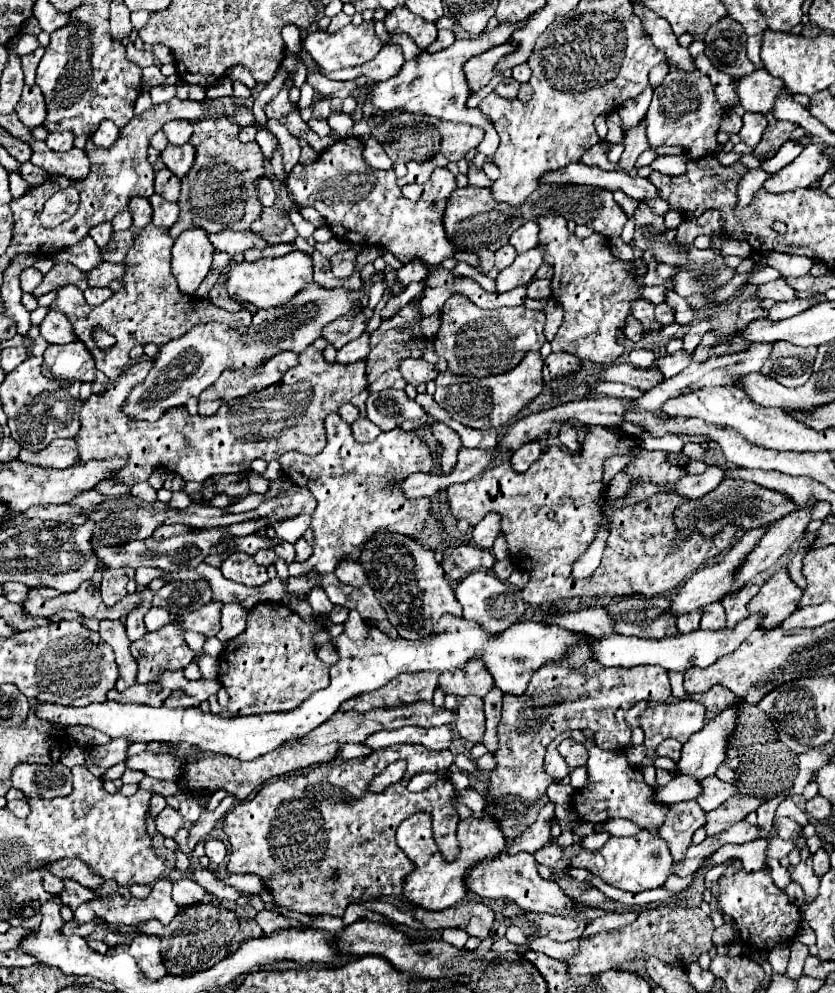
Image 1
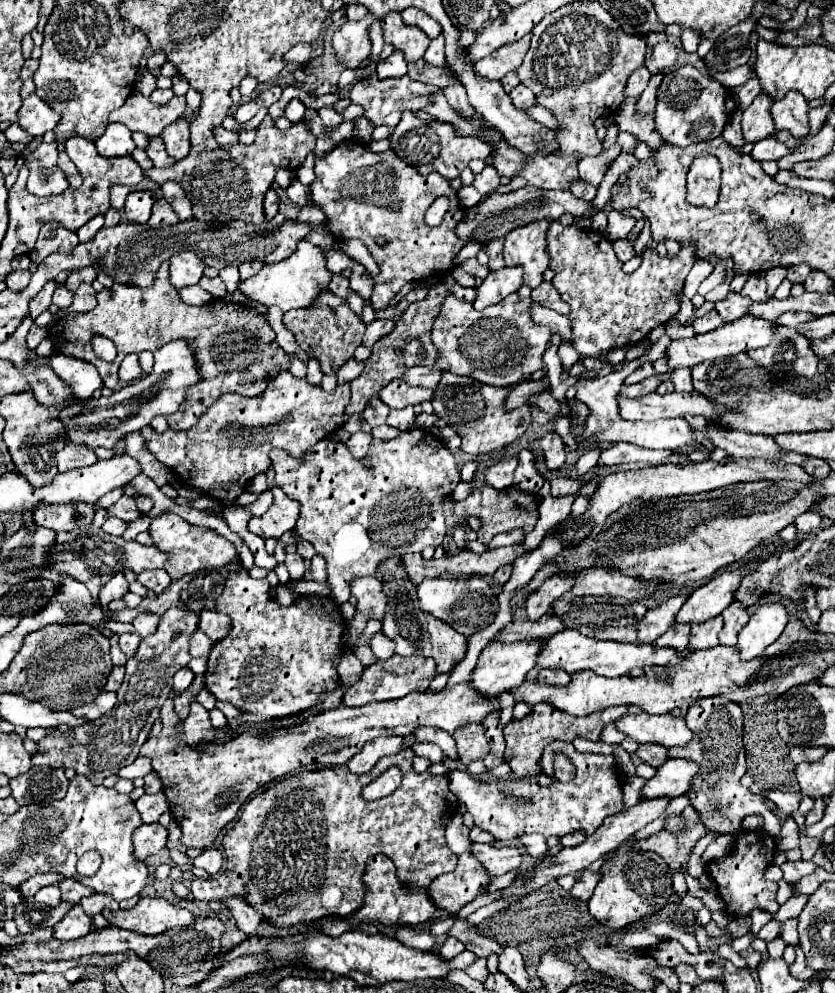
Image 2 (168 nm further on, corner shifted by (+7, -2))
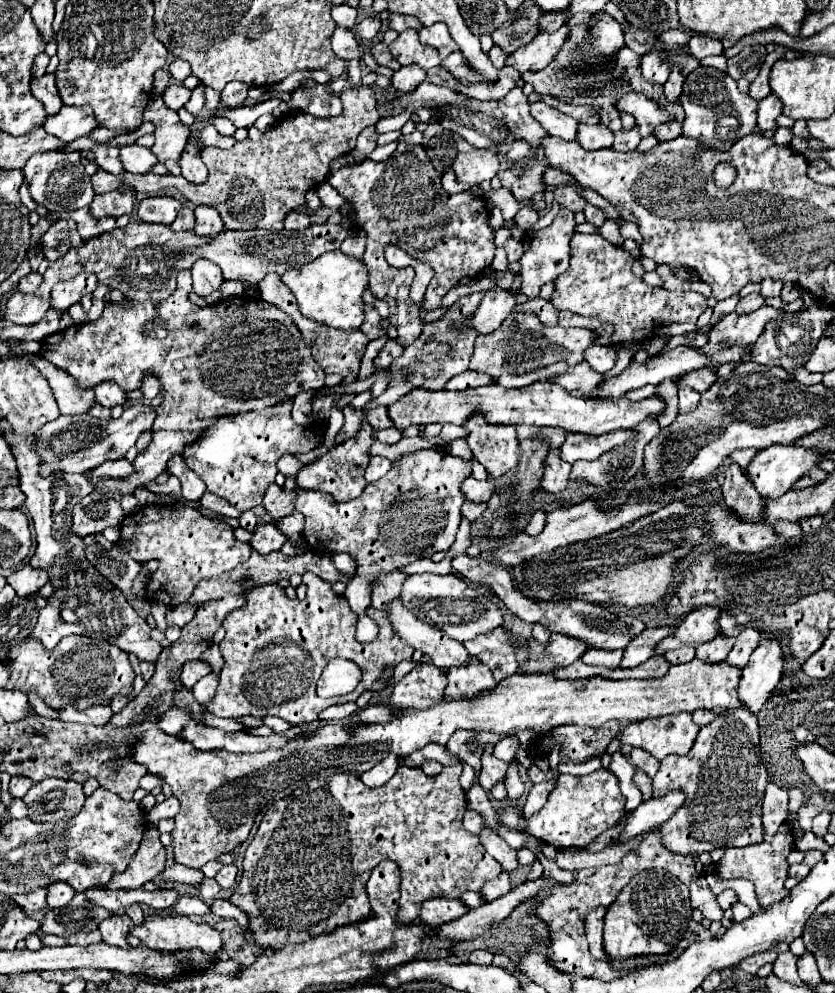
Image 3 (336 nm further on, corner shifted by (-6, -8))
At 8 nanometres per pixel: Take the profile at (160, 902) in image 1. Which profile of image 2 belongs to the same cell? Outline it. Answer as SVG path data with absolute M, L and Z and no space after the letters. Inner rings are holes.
M140 898L140 902L130 910L102 910L102 916L116 928L134 930L148 936L178 926L190 926L194 920L192 912L168 904L164 898Z

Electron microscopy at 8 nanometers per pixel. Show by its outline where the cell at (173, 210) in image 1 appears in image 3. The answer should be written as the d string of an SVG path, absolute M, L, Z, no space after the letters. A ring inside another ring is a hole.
M183 206L181 212L177 214L177 218L173 220L171 228L175 232L183 232L183 230L193 230L195 228L195 216L193 216L193 208L191 206Z

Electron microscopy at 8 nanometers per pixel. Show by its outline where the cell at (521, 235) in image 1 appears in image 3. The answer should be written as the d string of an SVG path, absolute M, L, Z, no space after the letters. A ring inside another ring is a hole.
M559 210L555 220L535 232L527 232L525 234L525 254L523 258L519 260L521 264L521 278L523 278L523 284L521 284L521 292L531 300L531 298L537 298L539 296L539 290L543 284L547 282L555 282L559 274L563 274L567 268L569 268L569 242L571 242L571 236L573 236L573 228L575 228L575 218L573 218L573 212L571 210Z

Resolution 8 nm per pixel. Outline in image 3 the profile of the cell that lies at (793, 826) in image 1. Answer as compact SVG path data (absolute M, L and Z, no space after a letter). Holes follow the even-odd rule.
M745 708L721 712L711 724L699 730L699 736L685 756L671 754L661 760L661 768L653 778L653 798L661 798L667 792L681 790L685 794L685 804L667 820L659 834L665 848L673 854L703 854L715 848L744 847L764 841L762 834L762 799L768 783L768 774L759 752L759 730L757 716L745 712Z

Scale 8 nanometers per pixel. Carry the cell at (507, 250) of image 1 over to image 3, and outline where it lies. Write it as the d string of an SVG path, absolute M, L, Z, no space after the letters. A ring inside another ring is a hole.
M509 238L507 242L505 242L505 252L507 252L507 258L509 258L509 262L517 262L521 256L523 256L523 244L521 244L521 240L517 240L517 238Z

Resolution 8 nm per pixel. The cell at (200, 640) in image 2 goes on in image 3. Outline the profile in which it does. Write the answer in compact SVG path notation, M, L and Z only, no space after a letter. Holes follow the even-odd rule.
M189 660L183 664L183 670L181 670L181 682L185 688L193 688L193 684L207 676L211 672L211 666L203 660Z

